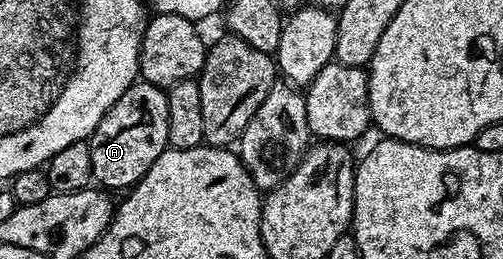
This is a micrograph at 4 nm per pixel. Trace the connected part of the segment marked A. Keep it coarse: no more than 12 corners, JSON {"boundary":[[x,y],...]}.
{"boundary":[[134,82],[89,137],[93,179],[132,189],[169,147],[167,92]]}

